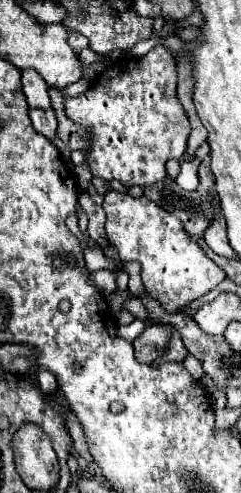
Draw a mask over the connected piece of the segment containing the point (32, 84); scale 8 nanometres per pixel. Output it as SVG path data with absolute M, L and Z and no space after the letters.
M23 69L21 71L21 81L23 81L23 93L27 97L29 107L39 107L39 109L49 109L51 107L51 99L47 93L47 83L43 81L43 77L33 71L33 69Z

